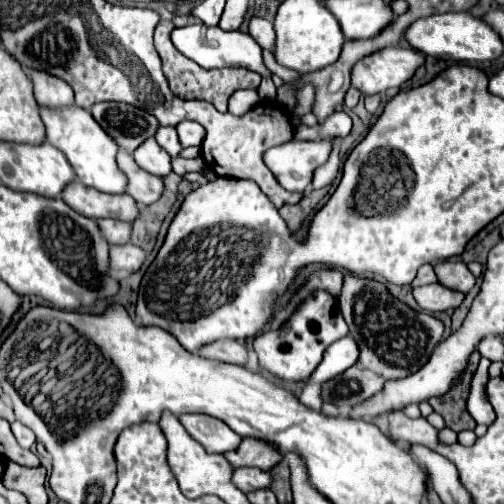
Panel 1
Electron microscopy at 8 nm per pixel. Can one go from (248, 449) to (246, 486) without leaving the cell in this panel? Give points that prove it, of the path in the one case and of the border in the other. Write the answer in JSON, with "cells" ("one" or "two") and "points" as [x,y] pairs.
{"cells":"two","points":[[234,467],[257,467],[261,470],[270,472]]}

